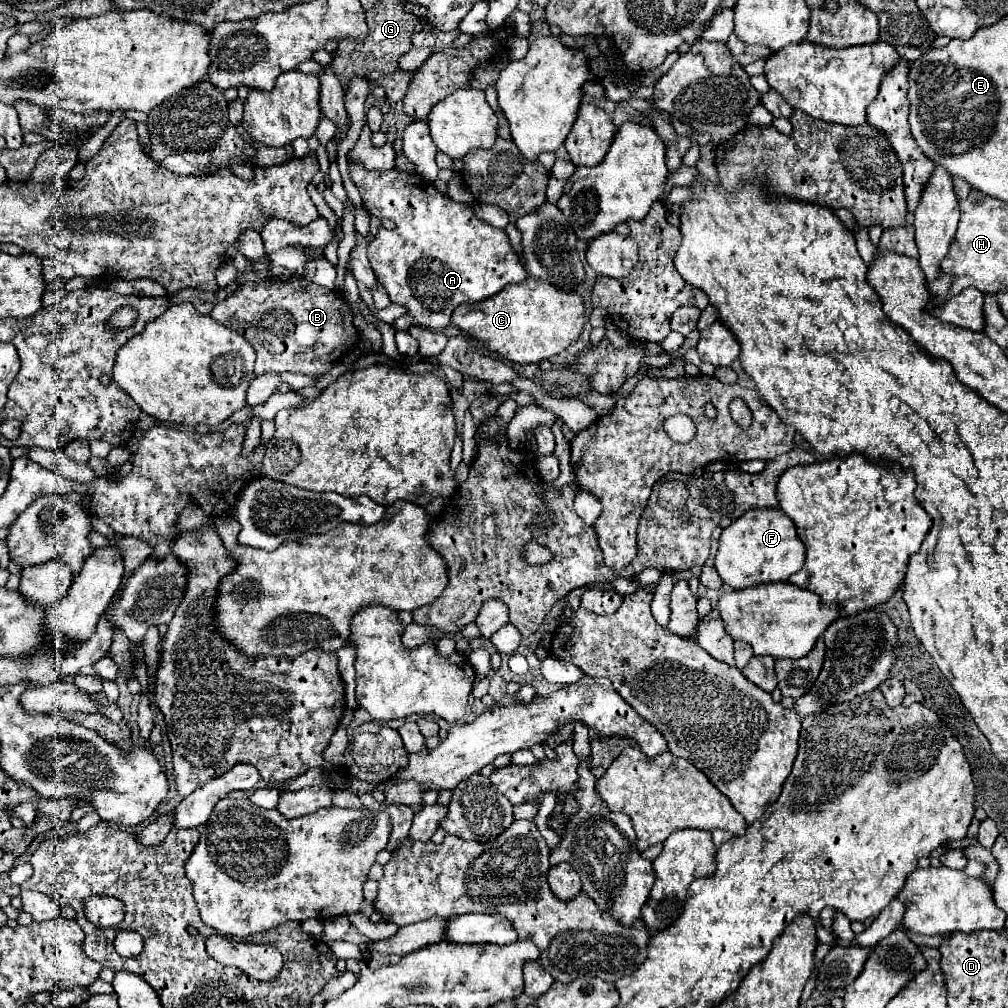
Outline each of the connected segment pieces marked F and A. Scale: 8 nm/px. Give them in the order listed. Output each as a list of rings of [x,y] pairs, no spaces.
[[[750,509],[742,517],[732,521],[732,525],[724,527],[724,531],[720,535],[720,547],[716,553],[714,567],[716,567],[718,575],[722,577],[722,581],[726,585],[730,585],[732,589],[748,589],[748,587],[762,585],[762,583],[788,581],[788,577],[792,573],[802,569],[804,557],[806,557],[806,549],[804,549],[802,539],[796,533],[796,527],[780,509]]]
[[[350,163],[350,175],[356,183],[356,187],[360,189],[362,193],[362,199],[366,201],[366,209],[370,213],[376,213],[378,219],[390,219],[396,223],[396,229],[394,231],[388,231],[384,227],[378,229],[374,241],[368,245],[368,259],[370,259],[370,265],[378,277],[378,281],[384,285],[384,289],[388,291],[390,295],[390,301],[392,303],[398,303],[398,305],[406,305],[408,307],[408,313],[414,317],[414,321],[420,325],[420,327],[426,327],[426,329],[434,329],[434,331],[440,331],[444,327],[450,325],[450,315],[454,311],[454,307],[458,307],[460,303],[476,303],[476,301],[482,301],[482,299],[488,299],[496,293],[500,293],[506,285],[512,285],[512,283],[522,283],[526,279],[526,269],[524,265],[520,263],[518,255],[512,251],[510,247],[510,241],[508,241],[508,235],[502,231],[502,229],[496,229],[492,225],[488,225],[486,221],[478,219],[474,209],[470,209],[468,205],[464,203],[456,203],[452,201],[448,195],[442,195],[434,189],[432,181],[426,181],[422,175],[412,175],[412,173],[402,173],[402,171],[366,171],[366,169],[356,169],[356,165]]]

